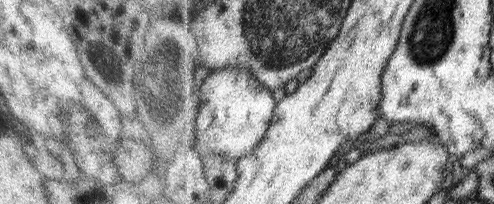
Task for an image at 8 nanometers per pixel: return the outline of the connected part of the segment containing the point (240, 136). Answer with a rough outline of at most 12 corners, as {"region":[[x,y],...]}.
{"region":[[245,68],[200,88],[201,160],[255,152],[274,120],[273,92]]}

